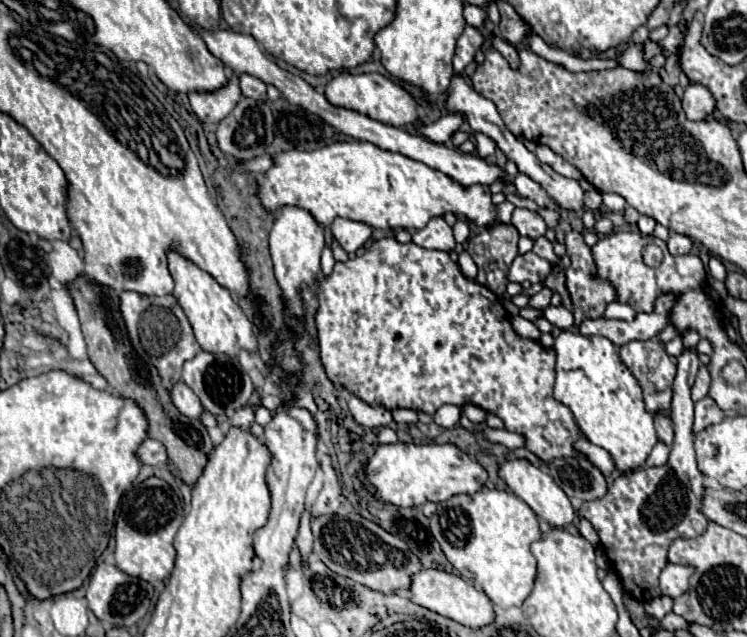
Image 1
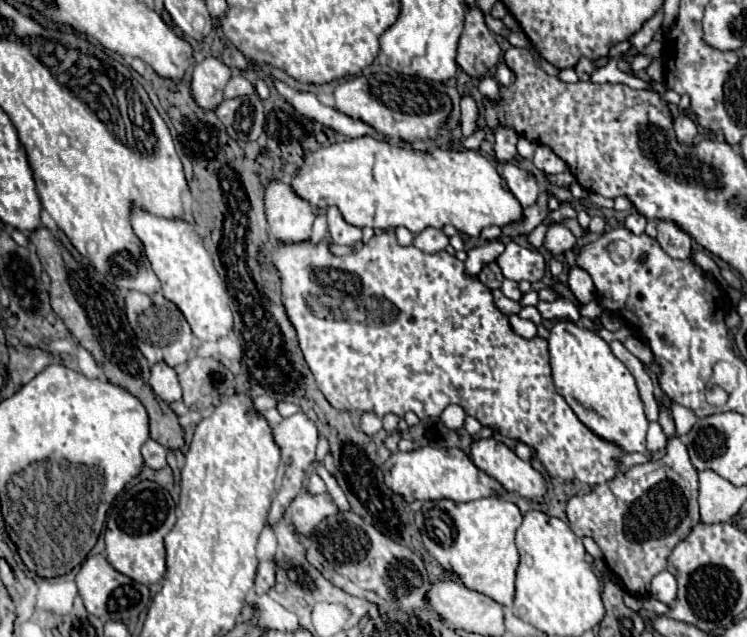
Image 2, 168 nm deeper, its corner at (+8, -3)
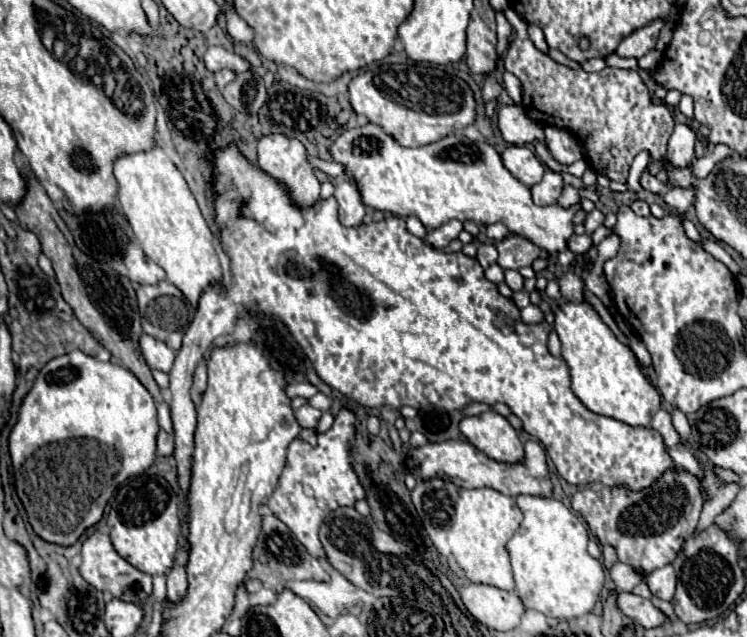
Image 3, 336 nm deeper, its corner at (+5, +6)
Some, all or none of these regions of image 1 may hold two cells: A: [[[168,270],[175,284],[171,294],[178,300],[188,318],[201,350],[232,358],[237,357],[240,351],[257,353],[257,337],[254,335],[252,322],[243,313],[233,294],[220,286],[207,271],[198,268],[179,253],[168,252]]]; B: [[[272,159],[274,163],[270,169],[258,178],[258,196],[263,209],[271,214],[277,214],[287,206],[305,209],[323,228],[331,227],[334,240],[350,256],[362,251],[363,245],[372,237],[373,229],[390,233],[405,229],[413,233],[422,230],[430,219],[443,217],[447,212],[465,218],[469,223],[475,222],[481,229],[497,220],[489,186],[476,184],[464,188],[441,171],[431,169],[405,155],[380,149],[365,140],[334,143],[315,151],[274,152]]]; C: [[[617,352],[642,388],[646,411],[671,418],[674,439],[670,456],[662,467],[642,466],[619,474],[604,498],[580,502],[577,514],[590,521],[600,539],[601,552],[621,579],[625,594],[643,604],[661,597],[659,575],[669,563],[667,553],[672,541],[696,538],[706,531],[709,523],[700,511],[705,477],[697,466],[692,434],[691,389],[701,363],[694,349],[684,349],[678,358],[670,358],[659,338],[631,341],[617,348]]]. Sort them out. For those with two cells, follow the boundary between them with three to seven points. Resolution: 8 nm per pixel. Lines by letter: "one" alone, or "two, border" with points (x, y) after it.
A: one
B: two, border (331, 226), (331, 223), (339, 216), (365, 222), (373, 228)
C: two, border (674, 359), (676, 374), (672, 383), (671, 417)

